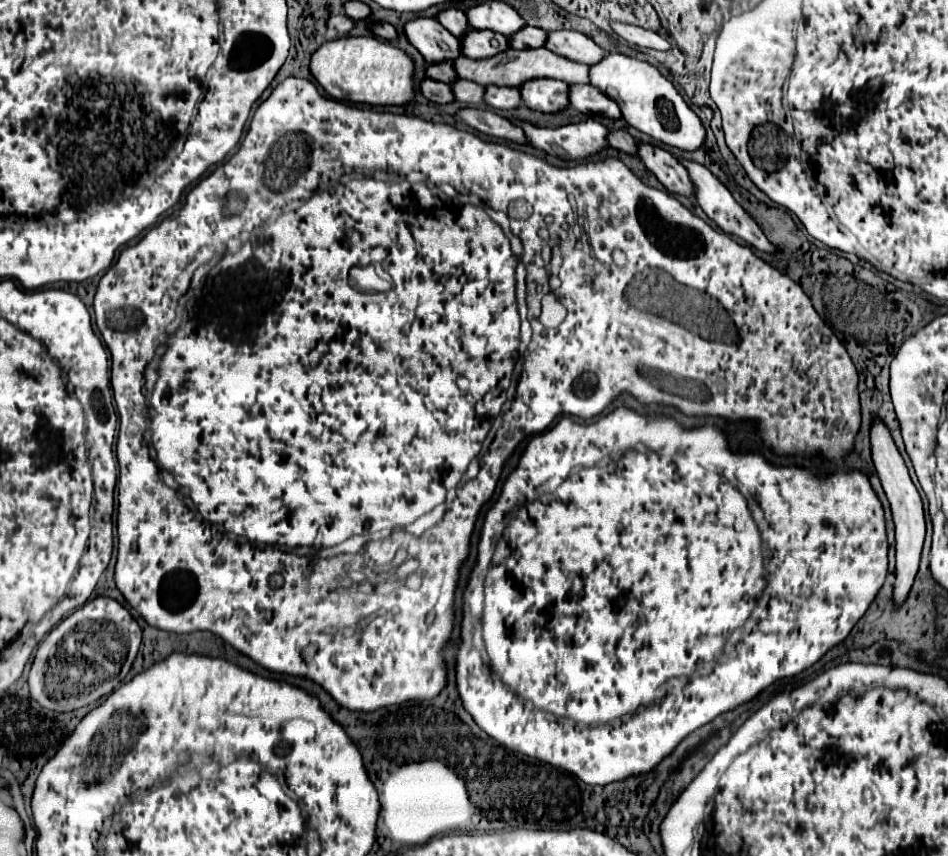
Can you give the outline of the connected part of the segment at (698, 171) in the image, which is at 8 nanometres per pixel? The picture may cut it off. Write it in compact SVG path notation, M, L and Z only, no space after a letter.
M675 157L675 159L687 169L687 173L689 173L689 177L691 177L691 183L695 185L695 199L697 199L699 207L707 213L707 217L709 217L713 223L717 223L725 233L743 239L745 243L753 245L753 247L759 249L759 251L767 251L767 253L775 251L775 247L767 241L767 237L763 235L763 231L759 229L759 225L747 215L747 211L733 199L733 195L729 193L729 189L727 189L705 165L701 165L701 163L693 161L693 159L685 159L685 157Z

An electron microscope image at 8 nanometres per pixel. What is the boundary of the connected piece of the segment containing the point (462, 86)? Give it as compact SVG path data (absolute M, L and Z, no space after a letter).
M459 79L459 81L451 83L451 89L453 89L457 101L461 101L465 105L471 105L471 107L473 105L481 107L483 105L483 85L467 81L467 79Z

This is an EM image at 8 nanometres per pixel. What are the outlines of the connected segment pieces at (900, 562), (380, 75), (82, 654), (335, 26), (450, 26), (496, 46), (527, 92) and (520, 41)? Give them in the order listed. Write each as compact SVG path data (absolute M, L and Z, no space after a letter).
M875 421L871 429L871 451L873 451L873 463L877 469L877 475L881 479L881 485L885 489L885 495L891 505L893 513L893 523L895 523L895 549L897 549L897 567L895 567L895 591L893 597L895 601L903 601L913 585L913 579L919 569L919 557L921 557L921 547L925 539L925 517L923 517L923 503L921 497L909 477L909 471L887 431L887 427L881 421Z
M339 37L323 43L309 63L317 83L339 101L369 105L405 105L413 99L413 61L401 49L377 37Z
M95 597L85 609L53 627L39 643L29 669L31 699L57 713L97 703L115 691L129 673L141 645L141 627L115 599Z
M335 15L335 17L331 17L327 21L327 27L333 29L333 31L337 31L339 35L343 35L343 33L347 33L353 27L353 21L347 15Z
M449 7L449 9L443 9L437 13L435 17L447 31L451 31L455 37L461 37L467 29L469 29L469 23L467 23L467 17L461 9L455 9L455 7Z
M467 31L467 37L461 37L463 41L463 55L471 59L485 59L493 57L499 51L507 49L507 37L495 31Z
M535 79L535 81L525 81L519 87L519 93L523 97L523 103L529 109L553 113L553 111L561 111L569 105L567 89L569 89L569 85L563 81Z
M523 27L515 37L511 37L511 47L515 49L525 49L525 47L541 47L547 39L547 33L537 27Z

